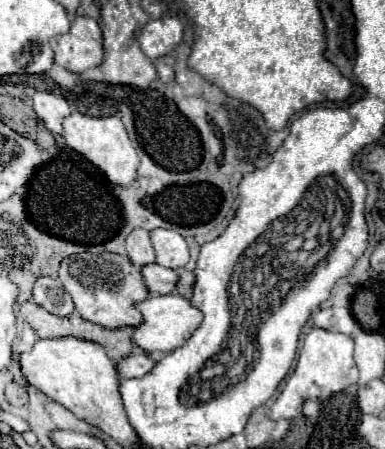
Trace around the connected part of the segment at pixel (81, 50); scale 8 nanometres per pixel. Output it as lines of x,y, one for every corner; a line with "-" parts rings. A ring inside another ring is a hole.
75,17
71,23
71,29
63,35
55,35
51,39
51,49
55,53
55,63
71,73
83,75
87,69
99,67
103,63
103,37
101,37
101,27
97,25
95,19
91,17

